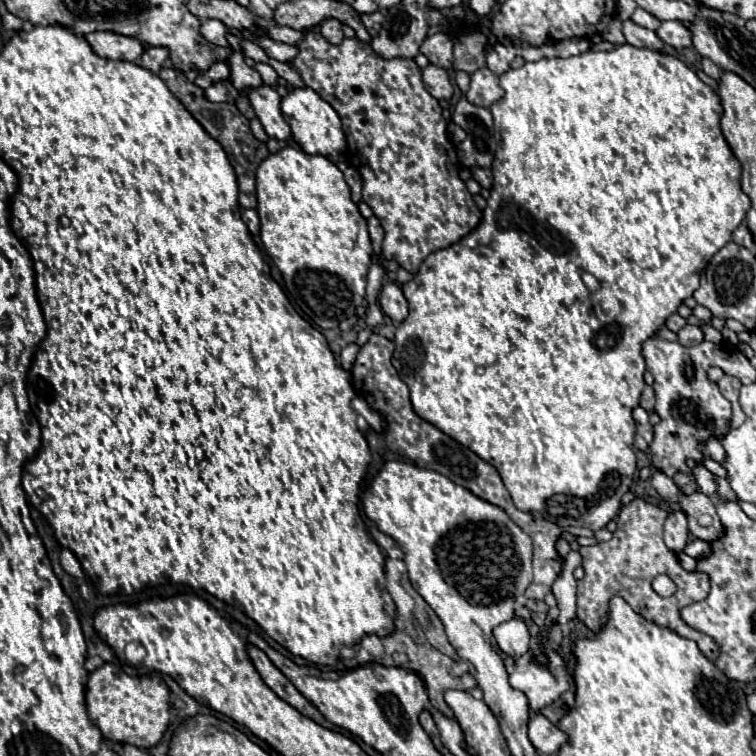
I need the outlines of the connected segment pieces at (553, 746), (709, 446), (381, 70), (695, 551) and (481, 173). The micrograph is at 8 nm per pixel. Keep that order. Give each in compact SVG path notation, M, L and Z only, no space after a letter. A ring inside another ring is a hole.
M536 713L528 725L528 737L532 745L540 753L556 753L566 743L566 733L560 731L550 719L546 719L542 713Z
M708 437L706 443L704 443L704 449L702 449L708 457L712 457L714 461L722 461L722 457L726 457L726 453L722 453L722 445L716 437Z
M304 31L304 39L296 45L298 55L290 61L300 73L302 81L310 85L324 101L330 101L342 117L344 133L348 139L350 163L362 175L362 197L380 219L384 227L382 253L404 267L420 269L422 261L462 237L466 237L480 223L482 211L476 207L466 183L458 175L458 155L448 135L448 123L442 117L438 101L426 91L422 71L414 59L382 59L368 43L344 39L340 45L330 45L320 33ZM454 151L454 167L448 167Z
M694 539L694 541L690 541L690 543L686 545L684 553L690 555L690 557L696 557L696 559L708 557L708 555L710 555L710 543L708 543L708 541L702 541L702 539Z
M474 167L474 169L472 169L472 177L474 177L484 189L492 189L492 171L490 171L490 169Z

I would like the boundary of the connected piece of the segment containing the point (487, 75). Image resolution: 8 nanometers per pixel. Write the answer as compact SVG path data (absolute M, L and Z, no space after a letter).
M488 67L478 69L476 73L472 73L470 89L466 91L466 99L472 105L488 109L492 103L496 103L502 97L504 97L504 91L498 85L498 77Z

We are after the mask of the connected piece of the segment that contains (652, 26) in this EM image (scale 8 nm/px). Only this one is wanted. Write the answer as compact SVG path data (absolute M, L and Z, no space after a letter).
M640 7L634 11L632 21L634 21L636 25L640 25L640 27L650 29L650 31L656 31L656 29L658 29L658 25L660 25L660 21L658 21L654 15L650 15L648 11L644 11L644 9L640 9Z

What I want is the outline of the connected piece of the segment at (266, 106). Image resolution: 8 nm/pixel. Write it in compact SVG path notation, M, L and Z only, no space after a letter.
M262 85L258 89L250 89L248 97L250 97L250 103L252 103L258 119L262 121L268 137L278 139L278 141L290 141L292 131L282 117L282 111L278 105L278 101L280 101L278 91L268 85Z

